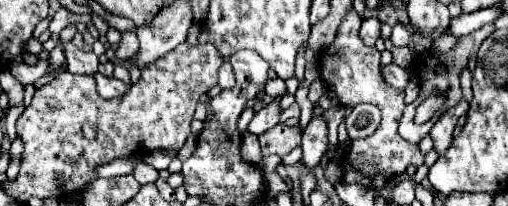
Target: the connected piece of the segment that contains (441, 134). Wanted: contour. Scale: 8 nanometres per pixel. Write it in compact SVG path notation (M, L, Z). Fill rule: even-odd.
M461 99L461 103L449 111L445 111L441 115L441 119L433 125L433 129L429 131L429 137L433 139L433 149L437 151L437 155L441 157L447 149L449 149L449 143L453 141L453 129L457 125L457 119L467 113L469 109L469 103L465 99Z

